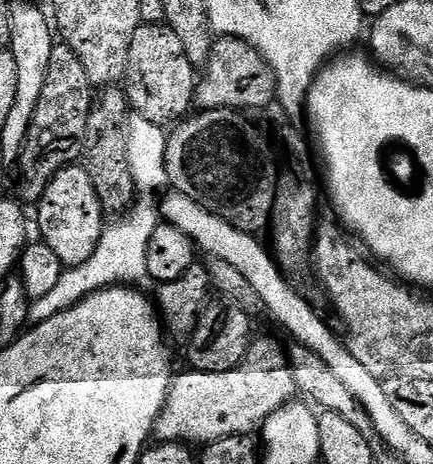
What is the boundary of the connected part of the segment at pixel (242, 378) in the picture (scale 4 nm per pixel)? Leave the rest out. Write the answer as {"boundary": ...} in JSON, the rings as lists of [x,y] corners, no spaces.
{"boundary":[[[271,337],[252,340],[251,349],[237,367],[229,371],[197,371],[191,369],[174,378],[167,393],[163,414],[157,419],[154,436],[160,442],[178,441],[192,447],[206,447],[212,441],[226,437],[246,437],[262,430],[263,425],[281,407],[292,404],[297,397],[295,376],[291,370],[289,353]]]}

